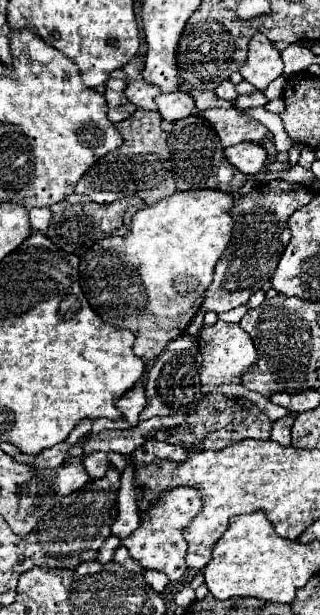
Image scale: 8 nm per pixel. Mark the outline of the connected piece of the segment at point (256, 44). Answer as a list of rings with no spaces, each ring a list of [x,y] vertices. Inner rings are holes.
[[[254,34],[248,44],[248,60],[240,66],[242,78],[254,88],[266,90],[266,86],[282,74],[282,68],[284,62],[280,58],[280,52],[264,34]]]

